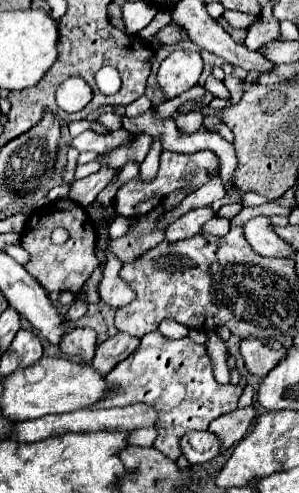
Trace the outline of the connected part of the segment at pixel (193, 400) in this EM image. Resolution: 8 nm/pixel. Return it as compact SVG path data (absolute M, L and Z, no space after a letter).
M150 332L142 338L138 350L122 360L112 372L104 376L112 388L112 396L100 400L94 408L114 408L130 404L148 404L158 410L154 428L158 430L156 448L170 460L180 456L180 438L188 430L208 430L208 424L220 416L236 410L242 386L218 384L212 374L212 362L206 348L190 338L170 340L160 332Z

